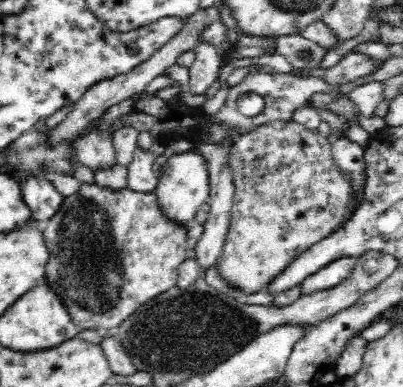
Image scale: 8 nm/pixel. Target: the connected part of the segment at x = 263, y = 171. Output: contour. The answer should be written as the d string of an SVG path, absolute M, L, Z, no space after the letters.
M271 121L241 135L225 156L231 171L233 206L229 212L229 228L225 244L215 267L229 290L256 295L268 286L310 246L332 234L351 215L355 205L349 181L333 163L332 138L289 121Z

